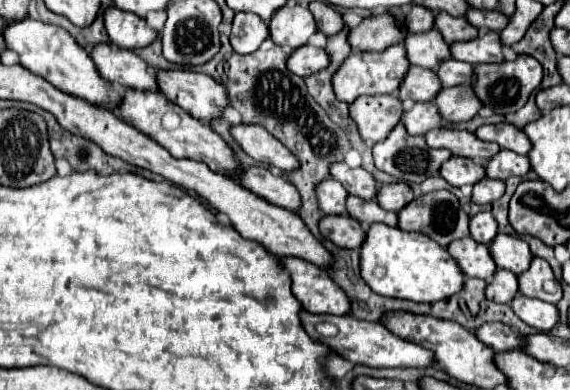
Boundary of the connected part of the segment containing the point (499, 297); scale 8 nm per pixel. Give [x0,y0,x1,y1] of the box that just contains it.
[486,270,518,304]

